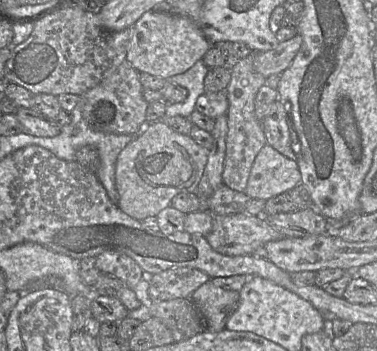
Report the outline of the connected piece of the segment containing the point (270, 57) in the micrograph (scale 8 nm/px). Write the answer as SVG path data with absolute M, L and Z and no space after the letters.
M297 33L291 39L279 43L275 49L266 52L254 52L254 68L265 78L281 75L292 63L302 46L303 38Z

